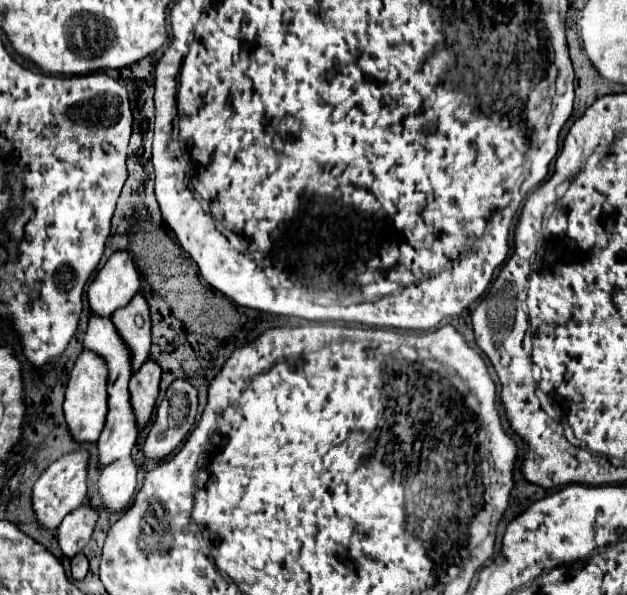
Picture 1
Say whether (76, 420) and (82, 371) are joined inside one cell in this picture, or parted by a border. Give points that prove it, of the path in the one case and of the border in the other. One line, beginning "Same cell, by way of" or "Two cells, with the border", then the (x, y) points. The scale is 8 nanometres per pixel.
Same cell, by way of (77, 396)

